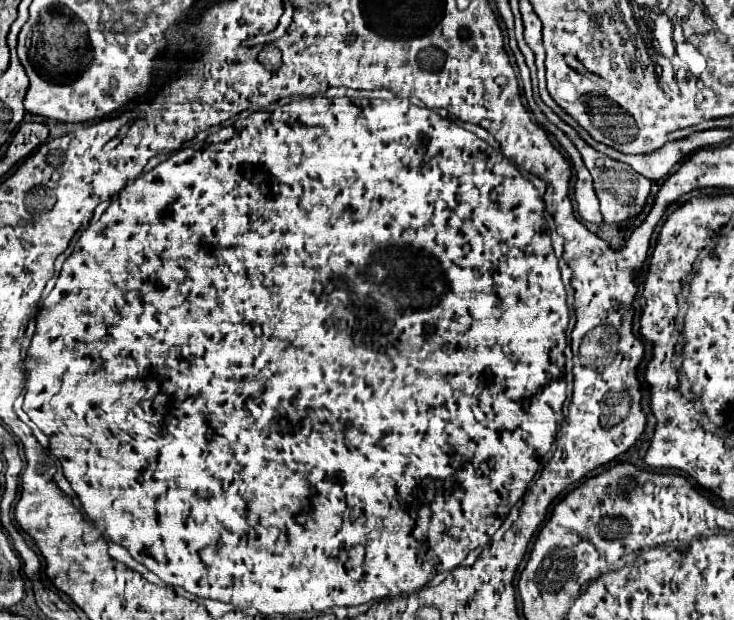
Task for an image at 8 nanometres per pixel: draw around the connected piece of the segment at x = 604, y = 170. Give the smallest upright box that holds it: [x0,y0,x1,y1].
[560,123,650,223]

